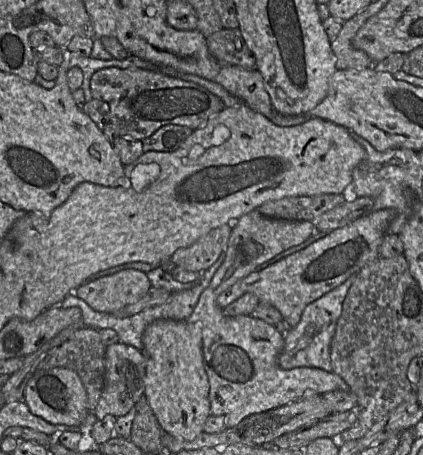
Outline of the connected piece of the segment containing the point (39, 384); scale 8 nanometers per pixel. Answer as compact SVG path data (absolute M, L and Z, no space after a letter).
M55 367L35 372L25 387L23 400L32 414L52 424L63 424L75 429L82 427L90 413L86 389L79 375L69 368Z

